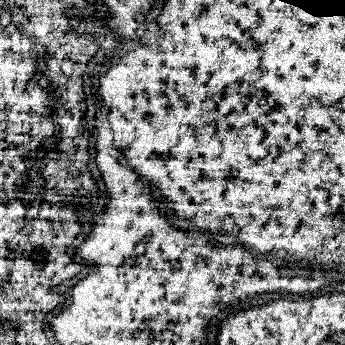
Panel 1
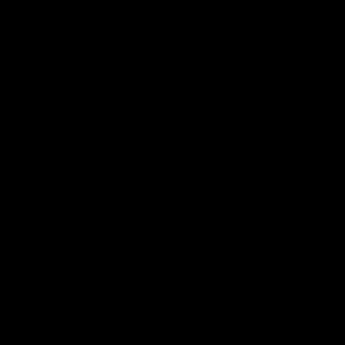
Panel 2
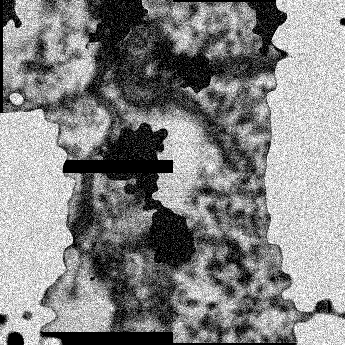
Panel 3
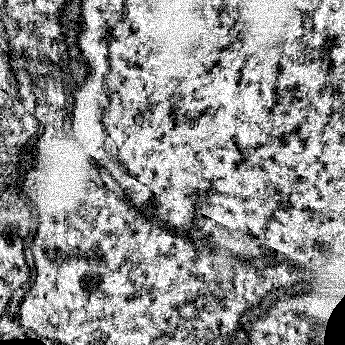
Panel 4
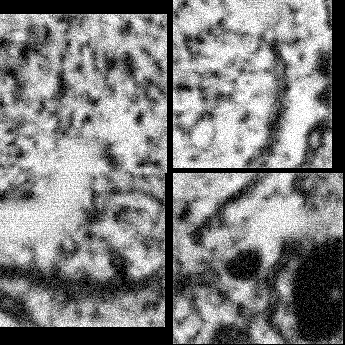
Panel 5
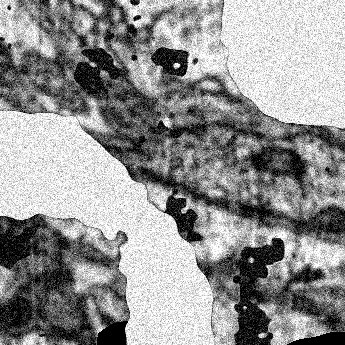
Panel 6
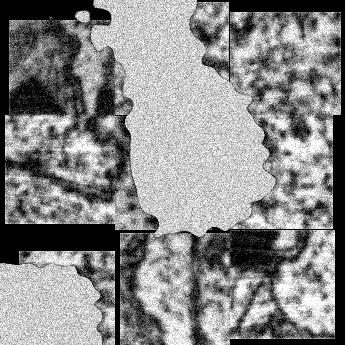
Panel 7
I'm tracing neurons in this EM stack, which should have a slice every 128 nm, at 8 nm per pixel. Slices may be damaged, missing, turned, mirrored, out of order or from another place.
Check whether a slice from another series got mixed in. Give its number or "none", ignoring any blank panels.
6

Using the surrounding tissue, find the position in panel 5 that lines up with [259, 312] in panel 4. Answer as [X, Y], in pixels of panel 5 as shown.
[49, 320]

